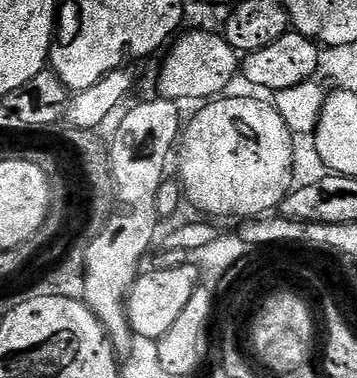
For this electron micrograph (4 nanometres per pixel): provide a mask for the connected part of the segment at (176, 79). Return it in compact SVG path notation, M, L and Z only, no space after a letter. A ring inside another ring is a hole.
M196 29L193 33L181 32L171 42L171 49L172 54L165 59L164 66L160 69L158 89L159 96L168 101L204 103L209 99L219 98L227 90L224 88L238 77L238 70L242 65L236 50L230 47L228 40L219 32L207 33L204 29Z

